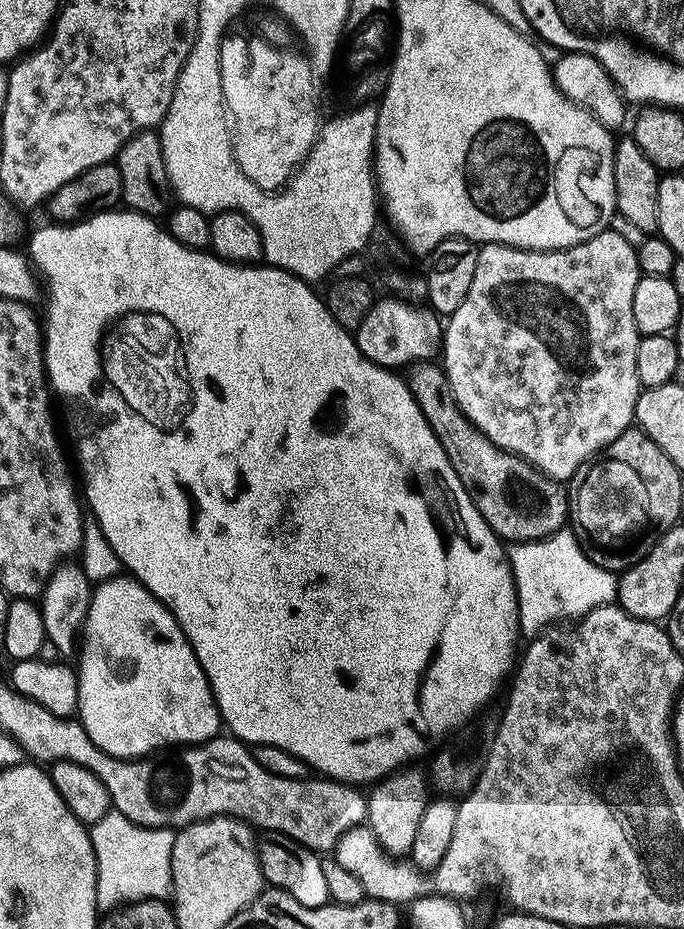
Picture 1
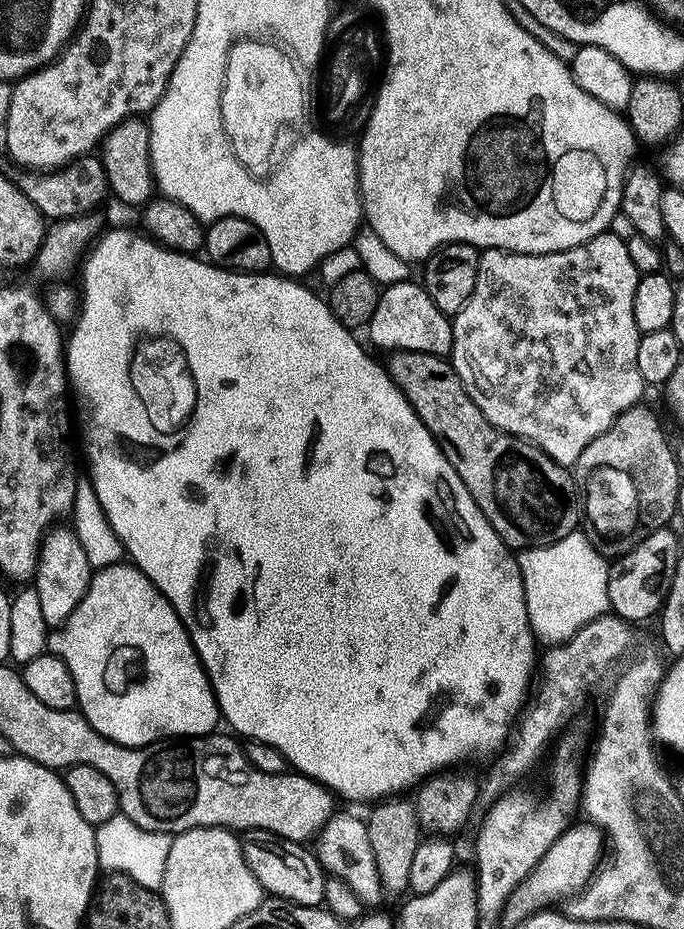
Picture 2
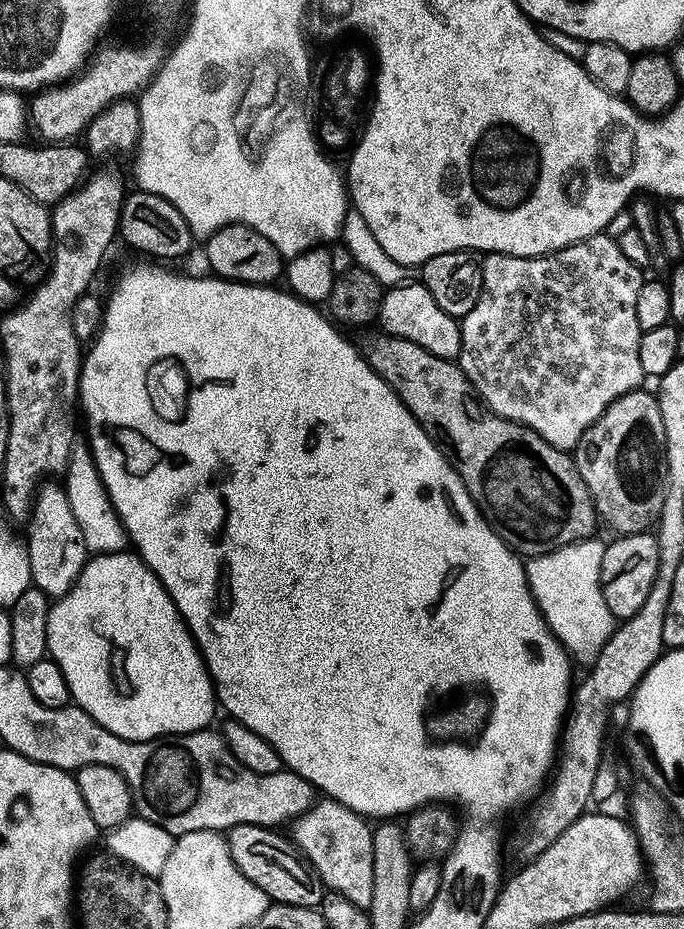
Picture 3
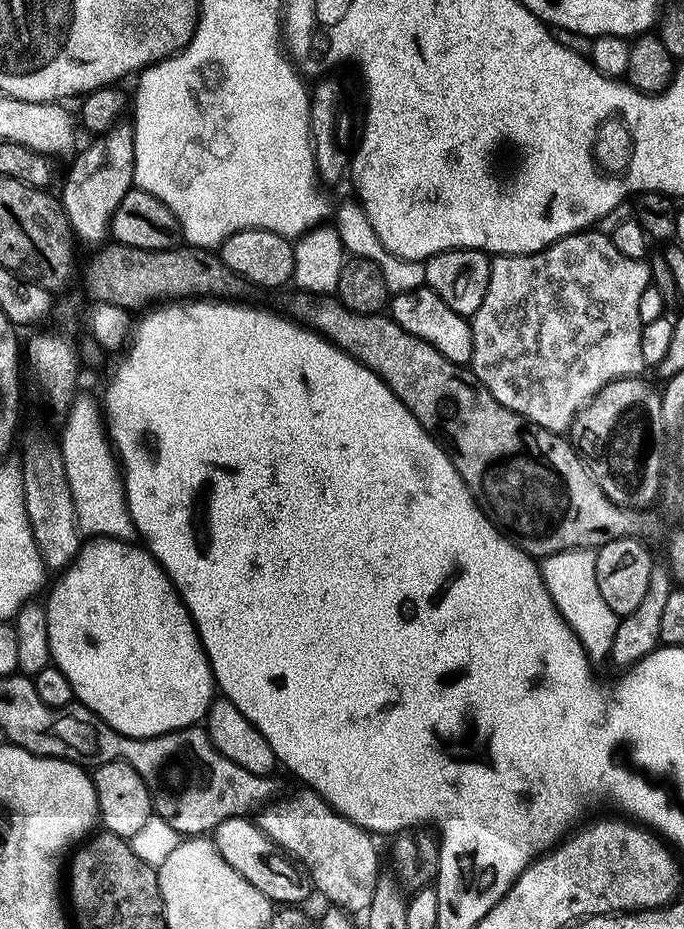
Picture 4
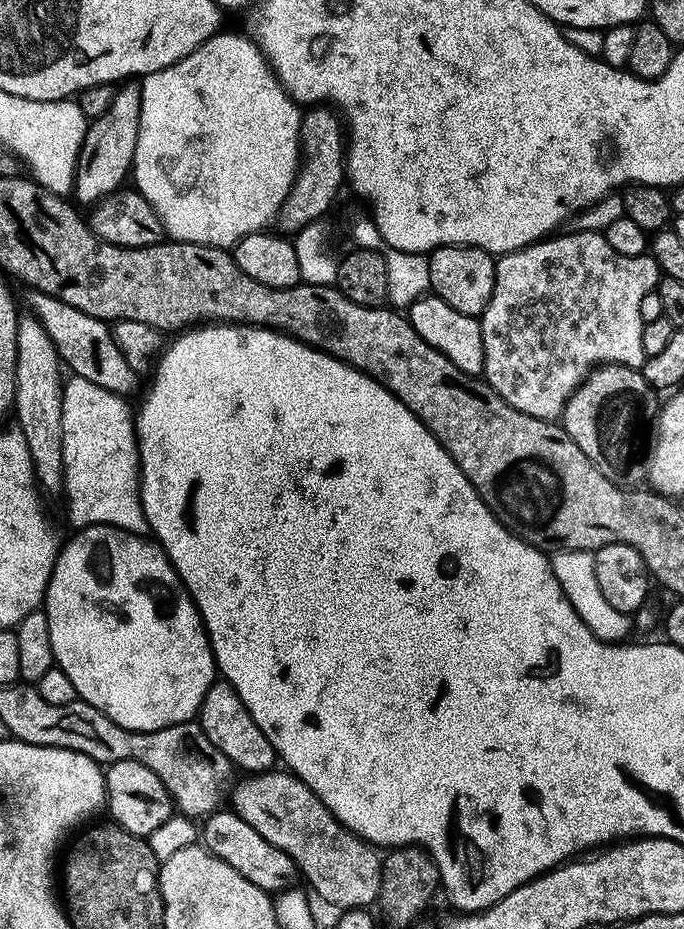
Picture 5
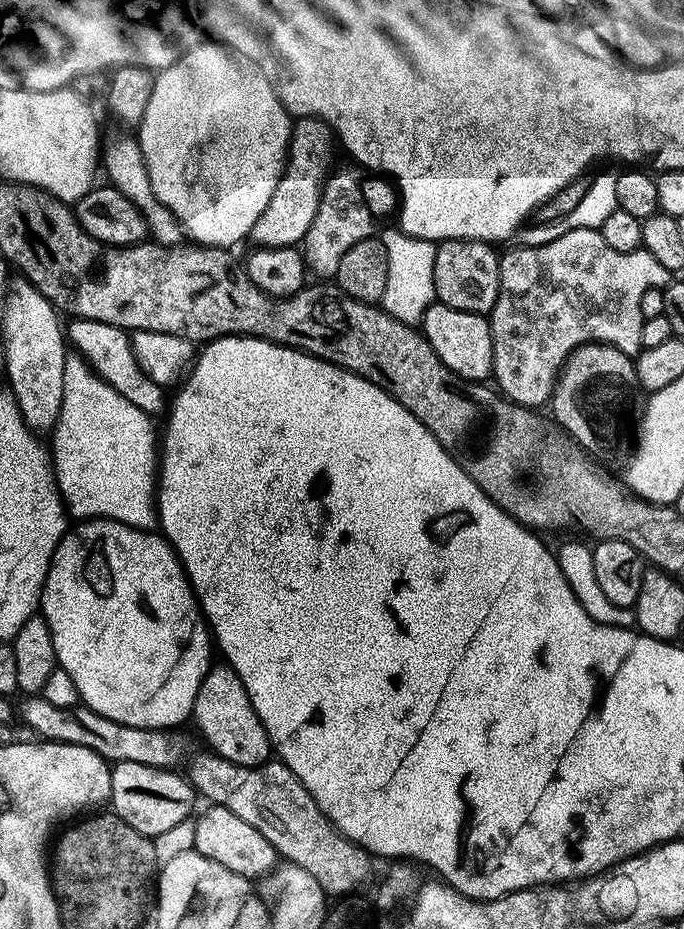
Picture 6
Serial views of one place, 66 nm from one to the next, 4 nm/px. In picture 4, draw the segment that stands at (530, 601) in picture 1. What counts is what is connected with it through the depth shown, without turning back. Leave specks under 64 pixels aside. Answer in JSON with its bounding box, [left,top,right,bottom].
[540,548,620,661]

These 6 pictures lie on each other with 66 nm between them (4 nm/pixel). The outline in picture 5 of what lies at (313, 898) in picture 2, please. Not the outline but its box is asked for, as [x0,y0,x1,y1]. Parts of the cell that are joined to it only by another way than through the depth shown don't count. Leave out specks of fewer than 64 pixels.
[203,810,298,894]

